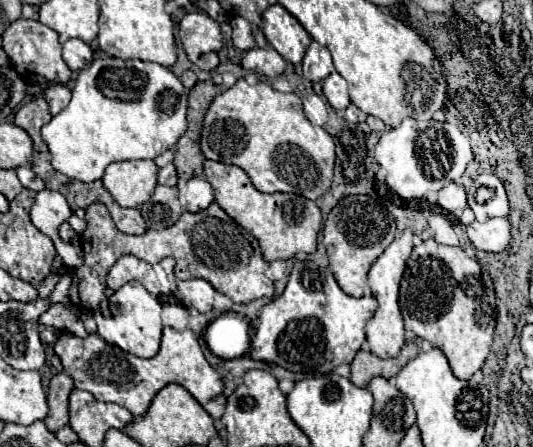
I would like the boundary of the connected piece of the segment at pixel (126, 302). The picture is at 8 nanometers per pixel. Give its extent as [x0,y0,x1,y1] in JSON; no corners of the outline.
[93,282,161,358]

